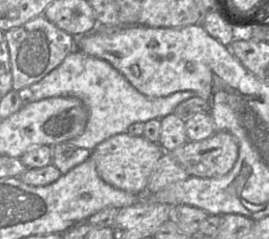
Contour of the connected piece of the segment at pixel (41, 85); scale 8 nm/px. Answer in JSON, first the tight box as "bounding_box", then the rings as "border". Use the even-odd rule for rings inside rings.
{"bounding_box":[29,50,194,175],"border":[[[74,50],[68,54],[60,65],[49,72],[40,81],[29,86],[33,101],[50,97],[76,97],[88,110],[88,120],[81,135],[71,140],[50,146],[52,148],[52,165],[62,175],[87,160],[91,151],[108,138],[125,133],[127,128],[136,122],[145,123],[152,119],[162,119],[173,113],[175,107],[188,100],[194,91],[178,91],[168,96],[149,97],[140,93],[116,68],[106,60]],[[70,147],[77,147],[73,154],[66,158],[61,153]]]}

